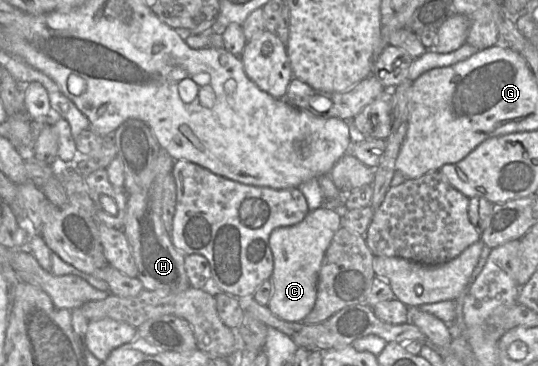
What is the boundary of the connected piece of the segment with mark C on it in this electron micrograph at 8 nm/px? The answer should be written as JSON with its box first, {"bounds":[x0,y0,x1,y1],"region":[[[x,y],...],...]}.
{"bounds":[267,206,341,323],"region":[[[322,206],[309,212],[300,223],[275,229],[269,238],[274,269],[271,276],[273,293],[267,305],[278,318],[301,323],[313,310],[317,298],[317,283],[325,253],[341,228],[341,216]]]}

